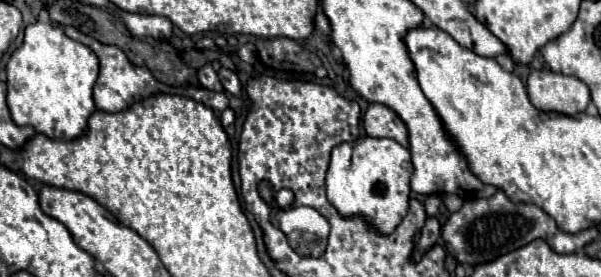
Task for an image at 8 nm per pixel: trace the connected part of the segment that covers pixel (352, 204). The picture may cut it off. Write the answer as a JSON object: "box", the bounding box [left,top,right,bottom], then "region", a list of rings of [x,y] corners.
{"box":[327,137,413,233],"region":[[[363,137],[341,143],[331,151],[327,169],[327,197],[341,215],[365,215],[367,221],[391,233],[409,209],[409,177],[413,173],[411,153],[393,139]]]}

